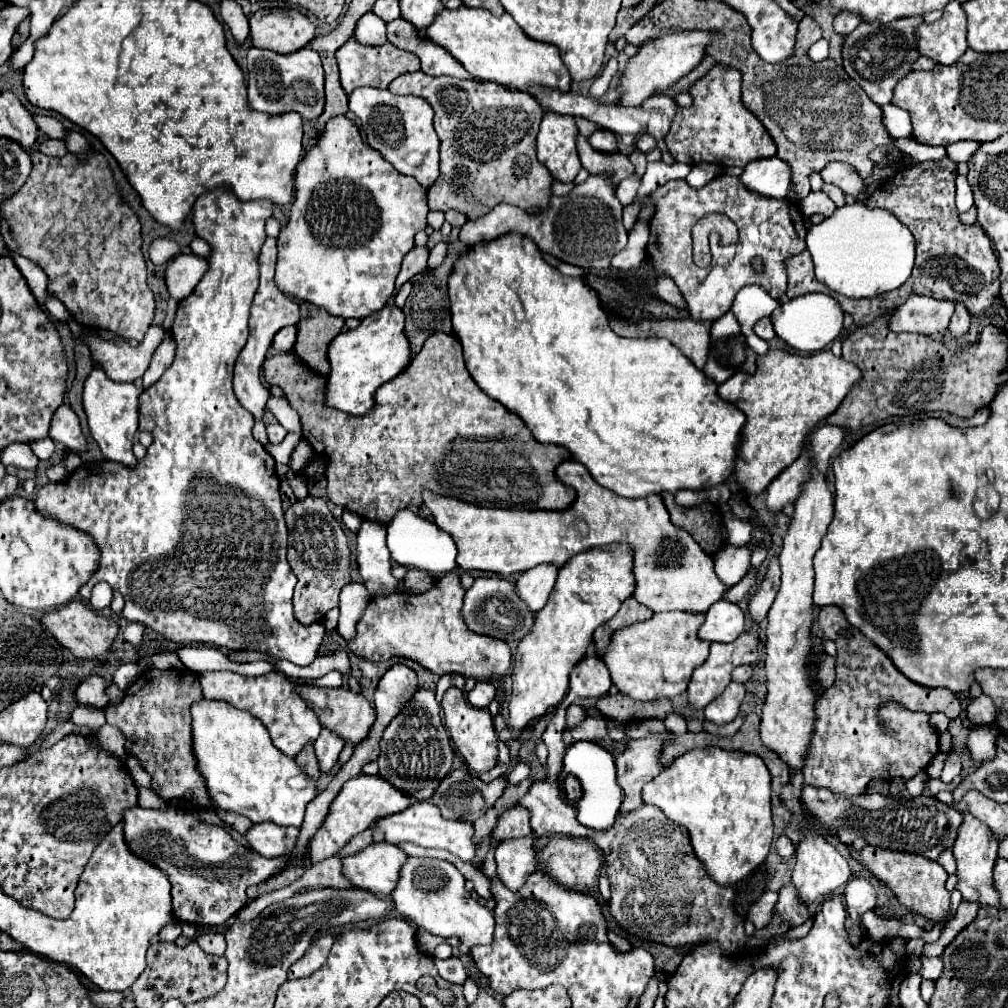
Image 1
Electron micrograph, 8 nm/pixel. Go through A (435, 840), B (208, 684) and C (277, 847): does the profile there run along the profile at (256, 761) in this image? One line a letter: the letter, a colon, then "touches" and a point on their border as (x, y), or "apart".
A: apart
B: touches (256, 718)
C: touches (277, 824)

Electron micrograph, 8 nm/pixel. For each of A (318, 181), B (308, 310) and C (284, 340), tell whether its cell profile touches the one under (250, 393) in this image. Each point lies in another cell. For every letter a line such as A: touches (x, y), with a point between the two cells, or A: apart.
A: touches (274, 275)
B: touches (299, 314)
C: touches (279, 330)

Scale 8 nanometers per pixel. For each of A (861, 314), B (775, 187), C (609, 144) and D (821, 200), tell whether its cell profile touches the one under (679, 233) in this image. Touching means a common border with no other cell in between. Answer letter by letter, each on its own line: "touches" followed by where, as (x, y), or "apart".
A: touches (786, 271)
B: touches (758, 195)
C: apart
D: touches (801, 210)

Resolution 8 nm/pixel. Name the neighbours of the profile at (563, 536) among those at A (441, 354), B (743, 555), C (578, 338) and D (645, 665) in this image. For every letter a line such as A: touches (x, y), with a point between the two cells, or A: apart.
A: touches (510, 508)
B: touches (720, 579)
C: touches (607, 486)
D: touches (679, 611)

